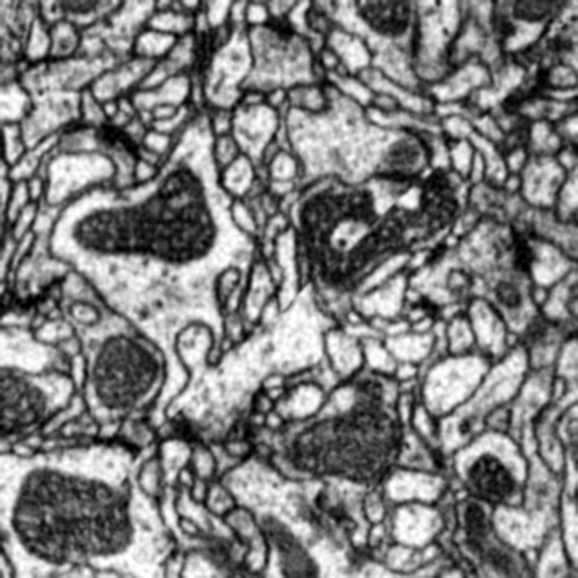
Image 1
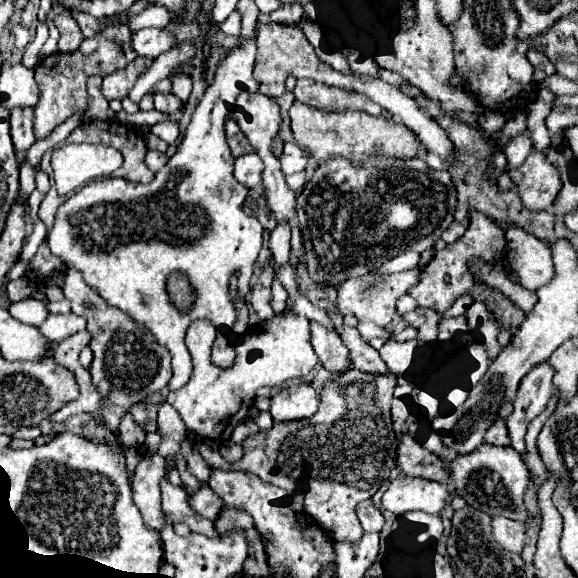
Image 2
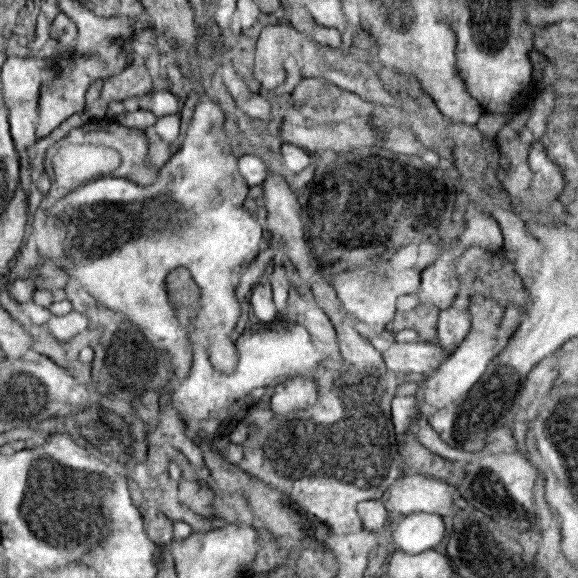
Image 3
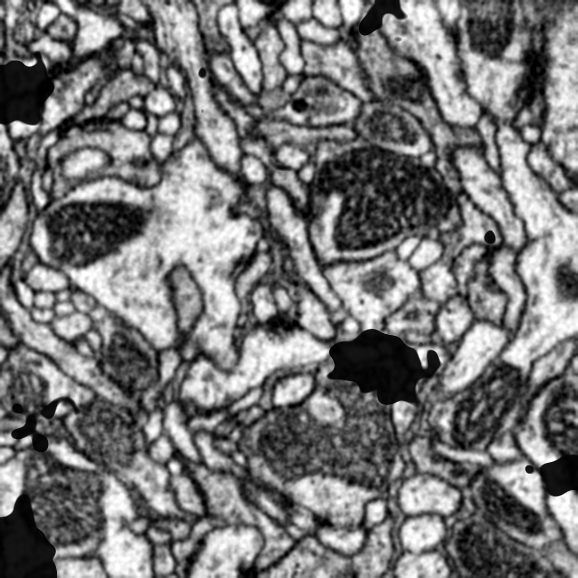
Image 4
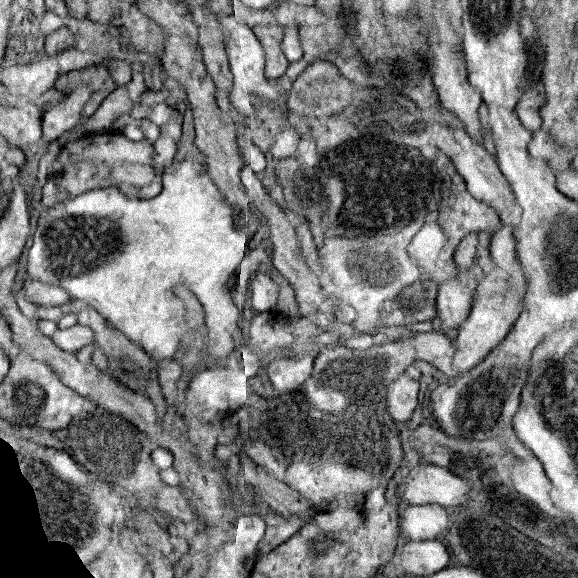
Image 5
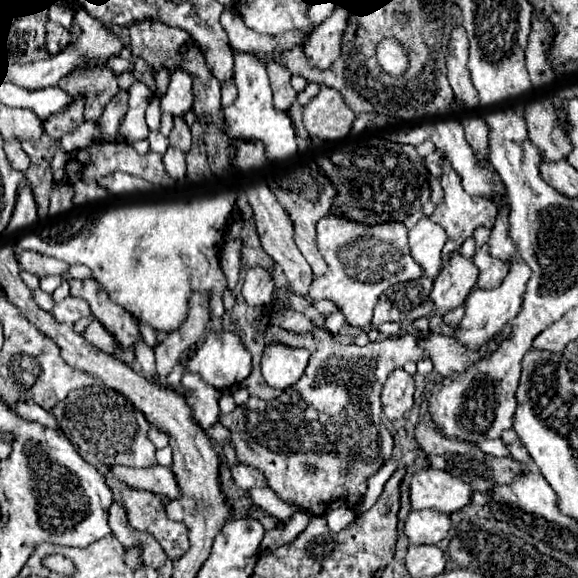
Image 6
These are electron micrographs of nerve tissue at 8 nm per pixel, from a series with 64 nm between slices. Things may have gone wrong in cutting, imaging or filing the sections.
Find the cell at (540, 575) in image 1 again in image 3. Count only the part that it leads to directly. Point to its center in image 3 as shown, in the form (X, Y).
(564, 574)

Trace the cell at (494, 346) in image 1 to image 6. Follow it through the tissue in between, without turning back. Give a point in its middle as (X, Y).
(492, 272)

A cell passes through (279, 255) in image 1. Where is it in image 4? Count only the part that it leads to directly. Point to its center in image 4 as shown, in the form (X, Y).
(272, 347)

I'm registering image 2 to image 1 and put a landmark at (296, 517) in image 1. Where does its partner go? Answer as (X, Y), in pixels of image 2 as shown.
(289, 525)

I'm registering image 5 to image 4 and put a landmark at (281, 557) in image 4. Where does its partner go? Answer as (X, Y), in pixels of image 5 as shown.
(281, 545)

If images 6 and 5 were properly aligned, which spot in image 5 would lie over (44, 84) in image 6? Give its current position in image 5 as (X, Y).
(40, 85)

